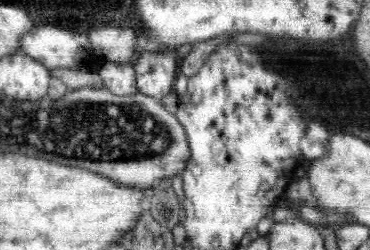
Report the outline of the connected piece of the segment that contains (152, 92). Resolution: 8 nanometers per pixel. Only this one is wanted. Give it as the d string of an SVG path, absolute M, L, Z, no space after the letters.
M155 51L140 53L134 63L136 86L144 95L161 100L174 91L176 76L176 61L173 56L162 55Z

